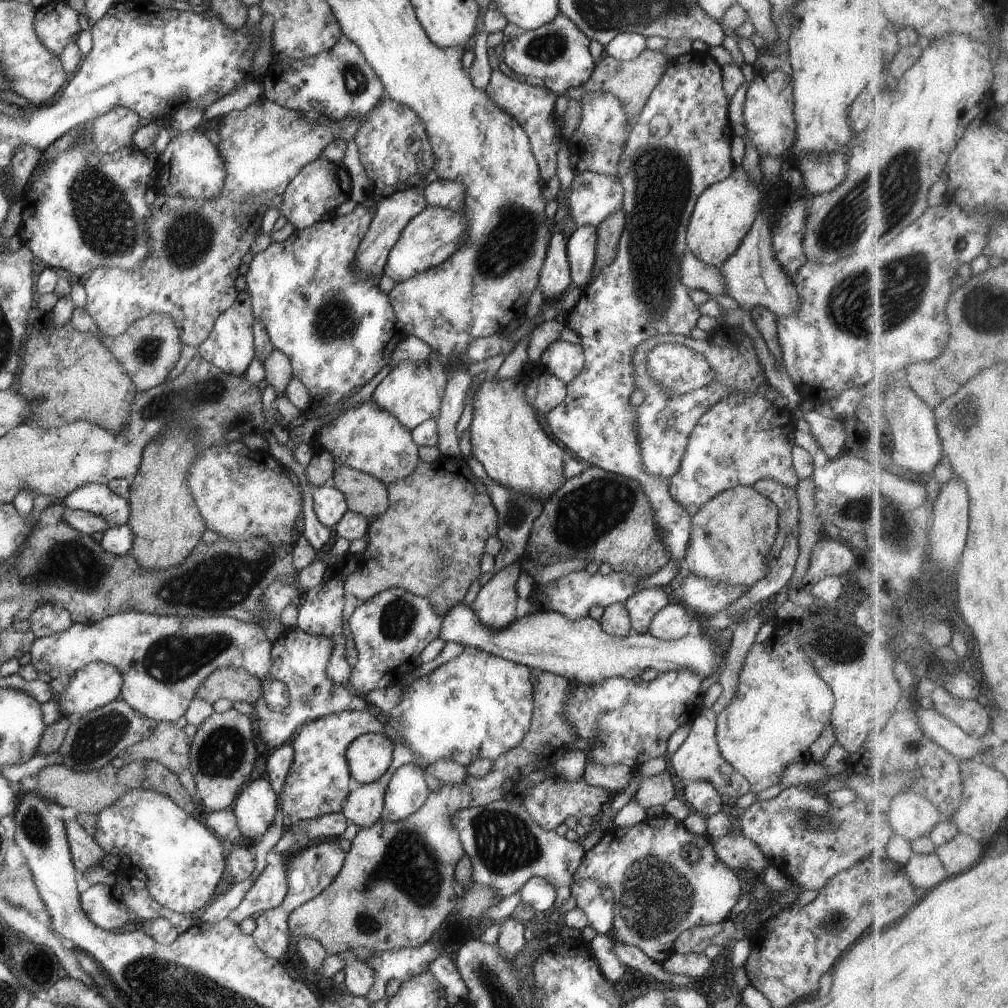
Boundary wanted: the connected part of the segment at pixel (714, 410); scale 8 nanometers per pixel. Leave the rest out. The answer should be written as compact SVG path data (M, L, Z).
M734 391L731 395L726 395L723 399L720 399L707 413L704 413L700 417L700 420L698 420L698 424L696 424L693 428L693 431L689 436L687 449L685 450L684 456L681 460L680 468L674 476L669 478L669 491L672 493L673 499L676 499L684 507L689 504L696 504L696 506L701 507L722 491L730 490L738 485L745 487L753 486L753 484L758 482L760 479L776 479L782 484L785 484L787 487L795 487L799 482L798 476L794 471L794 466L792 465L792 447L796 446L793 438L796 420L797 419L793 417L792 411L788 411L786 408L776 407L772 401L757 392Z

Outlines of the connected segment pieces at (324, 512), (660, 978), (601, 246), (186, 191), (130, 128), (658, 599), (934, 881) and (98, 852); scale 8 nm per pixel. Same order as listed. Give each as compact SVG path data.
M328 484L314 488L313 508L317 519L328 528L338 524L338 521L349 510L346 497L340 490Z
M614 940L613 949L627 968L638 970L646 976L653 976L657 982L670 984L674 987L686 987L686 984L692 980L692 977L688 975L675 975L666 972L660 963L654 962L637 946Z
M623 209L613 212L597 226L596 262L590 275L592 282L617 257L617 246L626 224Z
M202 130L181 133L182 135L171 140L164 152L158 154L156 158L154 177L156 194L200 200L219 197L225 183L225 164L219 148L205 136Z
M116 107L94 119L92 140L96 143L94 153L112 154L121 148L133 146L132 137L140 128L141 118L133 110Z
M650 587L636 591L626 602L625 606L631 618L631 626L640 634L648 633L653 616L668 605L670 600L663 588Z
M937 852L932 854L916 853L906 869L914 884L929 892L952 877Z
M77 818L65 823L67 839L74 866L79 874L85 875L89 869L98 867L104 858L105 850L90 836Z

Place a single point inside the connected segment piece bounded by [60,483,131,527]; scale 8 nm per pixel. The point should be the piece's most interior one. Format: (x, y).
(98, 499)

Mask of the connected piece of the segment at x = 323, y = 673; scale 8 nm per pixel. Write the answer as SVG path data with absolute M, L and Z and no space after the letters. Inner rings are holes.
M298 628L284 630L271 648L272 662L271 677L286 685L289 692L289 703L282 712L273 711L260 697L254 704L255 716L259 720L258 732L265 745L278 748L292 733L307 722L322 718L329 714L342 711L361 711L366 709L368 701L365 696L336 684L327 675L327 666L332 654L337 649L337 638L311 635Z

